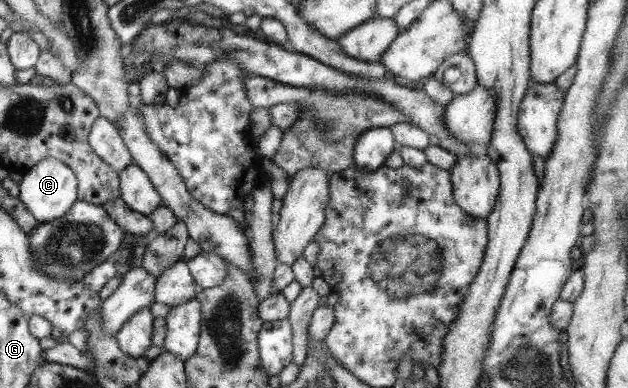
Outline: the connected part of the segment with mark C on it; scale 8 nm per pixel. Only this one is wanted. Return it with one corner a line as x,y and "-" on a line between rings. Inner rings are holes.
53,157
38,161
32,168
29,168
29,171
22,174
17,185
19,193
16,198
21,201
38,223
56,220
65,215
71,209
71,204
77,200
75,174
63,162

